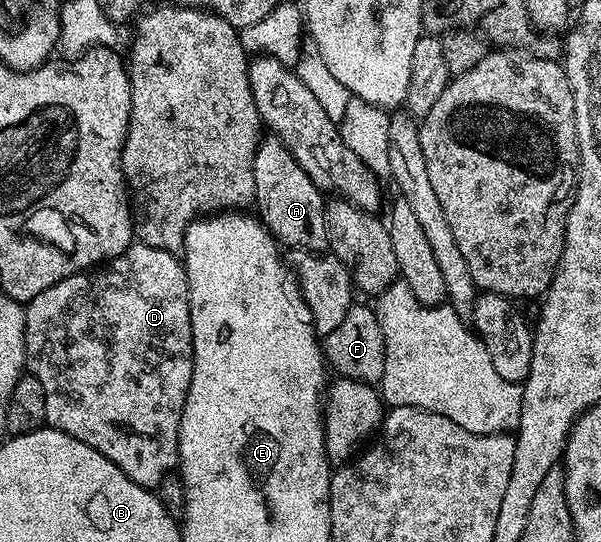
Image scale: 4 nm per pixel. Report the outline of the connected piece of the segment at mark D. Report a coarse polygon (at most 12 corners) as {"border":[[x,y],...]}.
{"border":[[136,241],[25,306],[46,425],[129,480],[179,464],[176,255]]}

